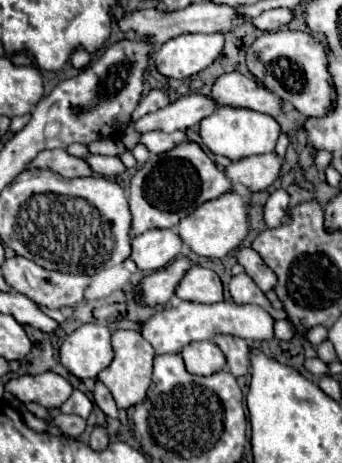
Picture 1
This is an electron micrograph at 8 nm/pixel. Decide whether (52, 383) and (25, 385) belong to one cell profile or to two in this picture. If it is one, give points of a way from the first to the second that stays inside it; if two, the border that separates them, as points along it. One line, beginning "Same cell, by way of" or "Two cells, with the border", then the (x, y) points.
Same cell, by way of (38, 388)

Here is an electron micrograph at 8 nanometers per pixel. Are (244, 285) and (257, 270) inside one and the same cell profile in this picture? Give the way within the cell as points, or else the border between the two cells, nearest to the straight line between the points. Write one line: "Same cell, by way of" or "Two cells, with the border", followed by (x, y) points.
Two cells, with the border (245, 271), (258, 285), (258, 288), (265, 293)

